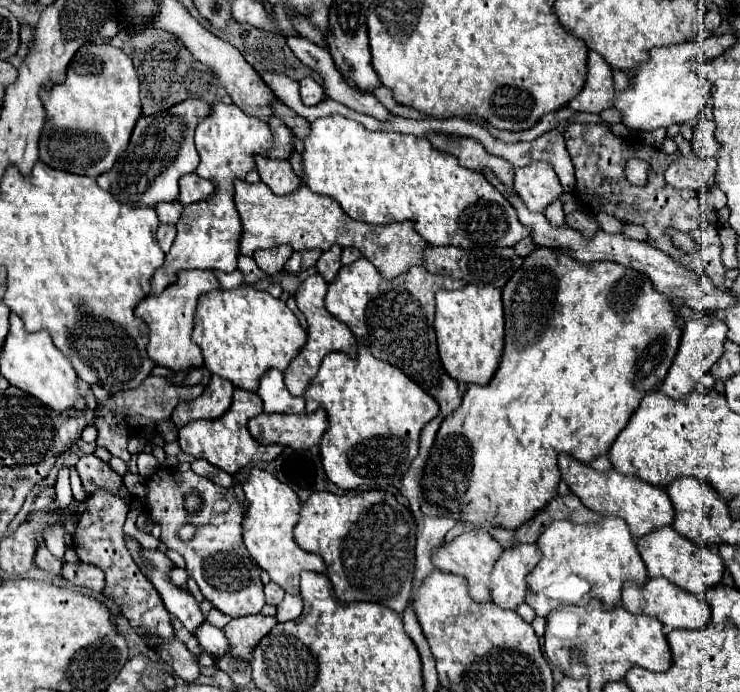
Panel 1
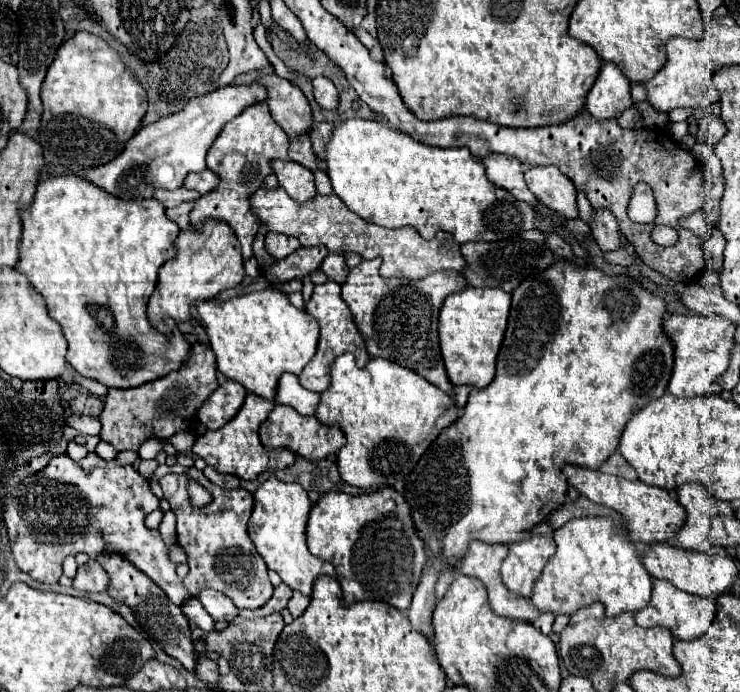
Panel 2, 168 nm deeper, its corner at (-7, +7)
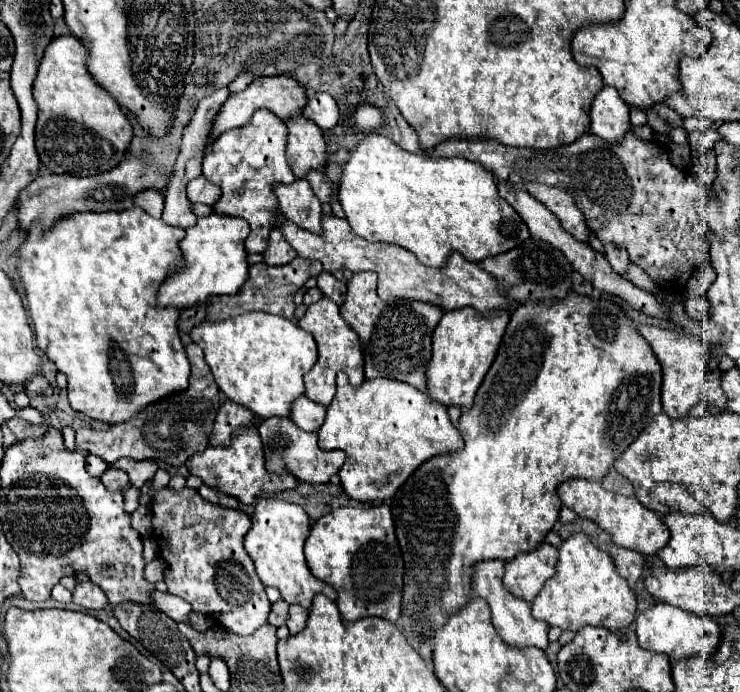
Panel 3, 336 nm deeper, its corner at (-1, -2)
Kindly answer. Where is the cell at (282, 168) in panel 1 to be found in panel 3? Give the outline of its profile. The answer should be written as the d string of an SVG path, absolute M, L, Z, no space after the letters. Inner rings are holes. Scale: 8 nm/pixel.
M296 179L290 185L276 183L274 193L276 193L278 207L280 207L284 217L294 221L302 229L308 229L312 233L320 233L322 203L314 195L308 181Z

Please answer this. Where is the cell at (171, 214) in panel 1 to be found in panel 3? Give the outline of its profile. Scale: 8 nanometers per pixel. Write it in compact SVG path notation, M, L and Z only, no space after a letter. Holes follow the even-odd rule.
M144 191L138 193L138 197L134 197L134 203L138 207L142 207L146 213L150 213L152 217L160 217L162 215L162 207L164 207L164 197L158 191Z

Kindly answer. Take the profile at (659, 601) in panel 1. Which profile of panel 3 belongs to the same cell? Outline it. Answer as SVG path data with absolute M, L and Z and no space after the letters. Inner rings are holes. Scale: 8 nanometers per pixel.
M652 601L652 605L636 617L634 629L636 629L640 647L664 653L674 661L692 657L692 655L708 657L716 651L720 643L720 625L712 617L694 615L694 613L682 611L680 607L664 603L664 601Z

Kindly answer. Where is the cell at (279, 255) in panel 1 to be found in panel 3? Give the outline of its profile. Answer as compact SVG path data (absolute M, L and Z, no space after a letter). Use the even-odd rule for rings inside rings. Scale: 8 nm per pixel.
M274 227L268 239L268 249L262 255L264 255L264 263L268 265L286 265L296 257L296 251L284 241L282 233Z

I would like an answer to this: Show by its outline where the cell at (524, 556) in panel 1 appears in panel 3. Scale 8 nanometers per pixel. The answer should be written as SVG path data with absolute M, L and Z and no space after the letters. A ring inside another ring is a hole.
M542 543L536 551L520 553L506 563L502 577L504 587L518 599L532 601L542 589L544 581L552 577L558 559L558 549Z

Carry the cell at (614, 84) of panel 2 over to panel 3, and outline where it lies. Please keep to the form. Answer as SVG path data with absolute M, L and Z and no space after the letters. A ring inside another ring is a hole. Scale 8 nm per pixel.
M604 85L590 109L590 131L604 141L618 143L630 129L628 111L630 107L620 99L618 91Z

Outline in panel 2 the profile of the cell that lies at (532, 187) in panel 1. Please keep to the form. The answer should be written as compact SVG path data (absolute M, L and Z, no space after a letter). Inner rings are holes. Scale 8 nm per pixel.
M534 166L524 172L530 192L550 210L566 218L578 218L574 182L556 166Z

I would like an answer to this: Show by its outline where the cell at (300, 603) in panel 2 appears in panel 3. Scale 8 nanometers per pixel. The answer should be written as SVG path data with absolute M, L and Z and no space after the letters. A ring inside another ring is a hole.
M290 605L290 613L288 613L288 629L290 629L290 635L296 635L304 629L306 625L306 619L308 619L308 611L300 605Z

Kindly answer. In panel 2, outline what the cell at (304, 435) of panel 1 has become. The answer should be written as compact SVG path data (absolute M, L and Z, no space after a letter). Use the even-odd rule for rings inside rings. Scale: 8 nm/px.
M276 404L266 422L260 426L260 440L266 448L286 448L306 460L324 460L328 456L336 456L346 444L346 438L338 426L324 426L314 416L302 416L284 404Z

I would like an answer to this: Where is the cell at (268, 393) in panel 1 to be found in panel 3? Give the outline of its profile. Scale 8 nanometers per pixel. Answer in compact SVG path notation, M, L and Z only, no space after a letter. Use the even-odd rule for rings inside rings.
M304 395L292 401L290 419L304 431L318 431L318 427L324 423L324 415L326 415L326 407L310 401Z

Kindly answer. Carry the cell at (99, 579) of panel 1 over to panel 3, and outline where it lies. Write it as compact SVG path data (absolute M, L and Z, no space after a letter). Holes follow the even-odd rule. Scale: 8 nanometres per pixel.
M86 581L86 583L78 583L76 589L74 589L74 599L72 599L76 605L82 605L86 609L104 609L108 599L104 597L104 591L94 585L92 581Z

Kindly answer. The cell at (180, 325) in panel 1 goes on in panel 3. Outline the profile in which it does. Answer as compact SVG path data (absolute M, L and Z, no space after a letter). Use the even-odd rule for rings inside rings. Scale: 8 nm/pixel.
M208 215L200 217L196 225L186 229L186 237L180 241L184 265L176 267L158 289L158 307L188 309L196 303L204 303L210 297L236 295L248 279L248 263L244 251L244 239L248 237L248 223L234 217Z

